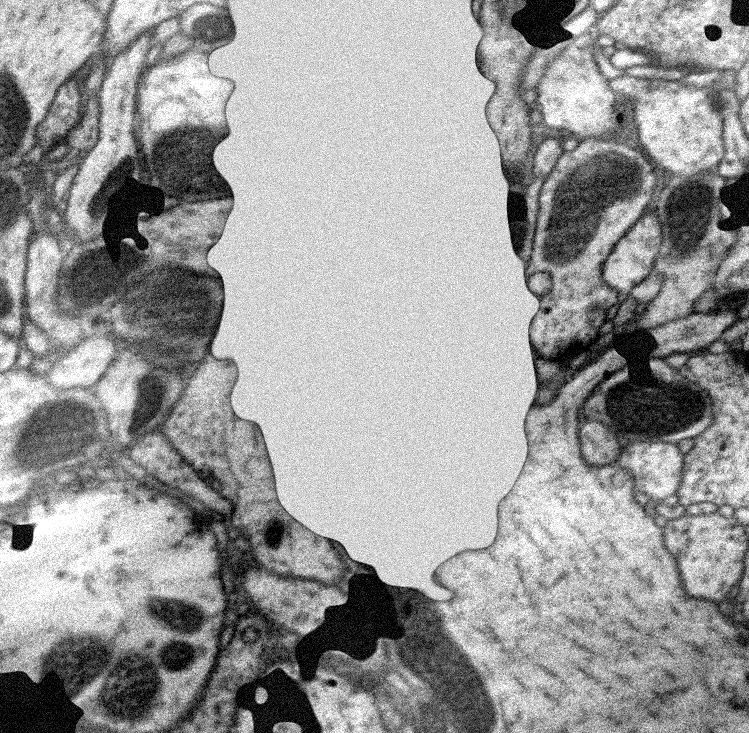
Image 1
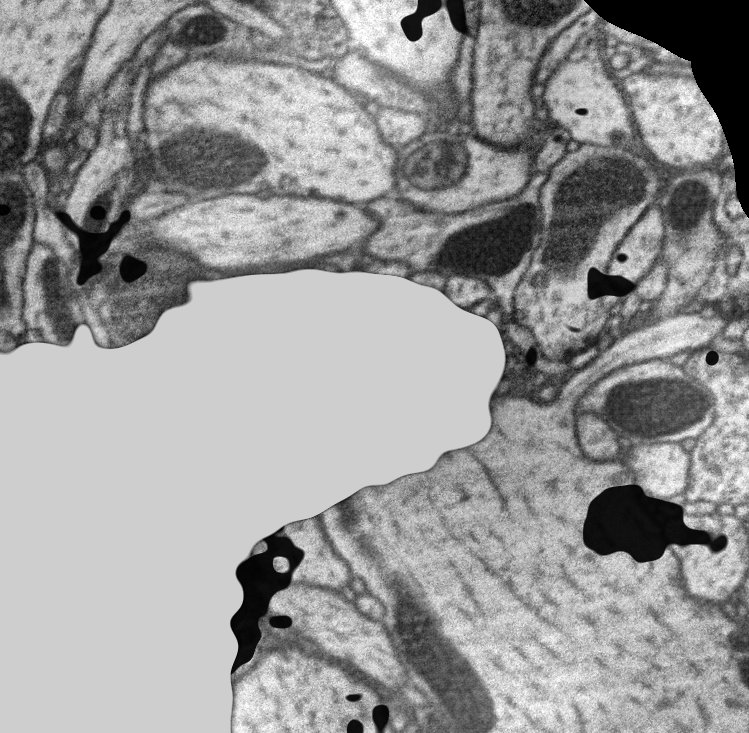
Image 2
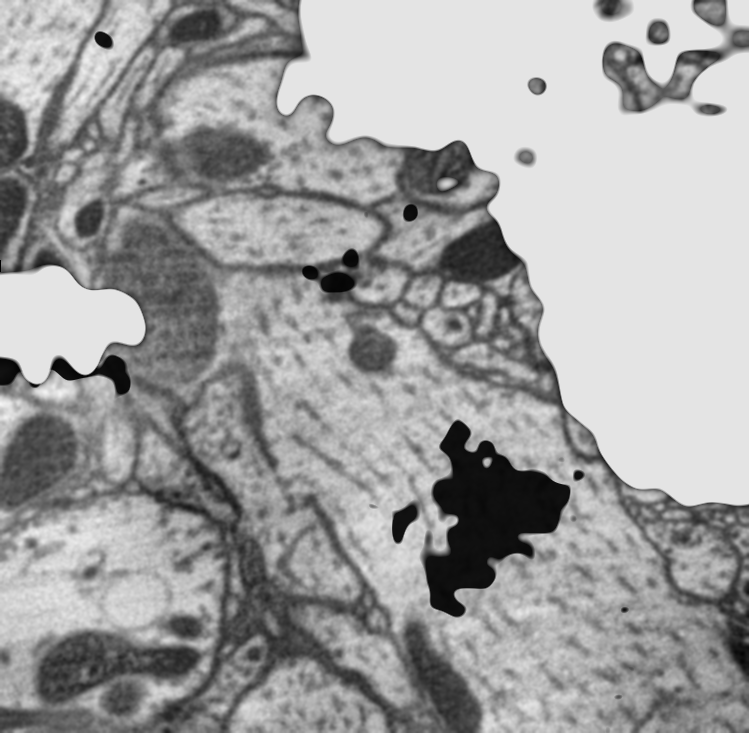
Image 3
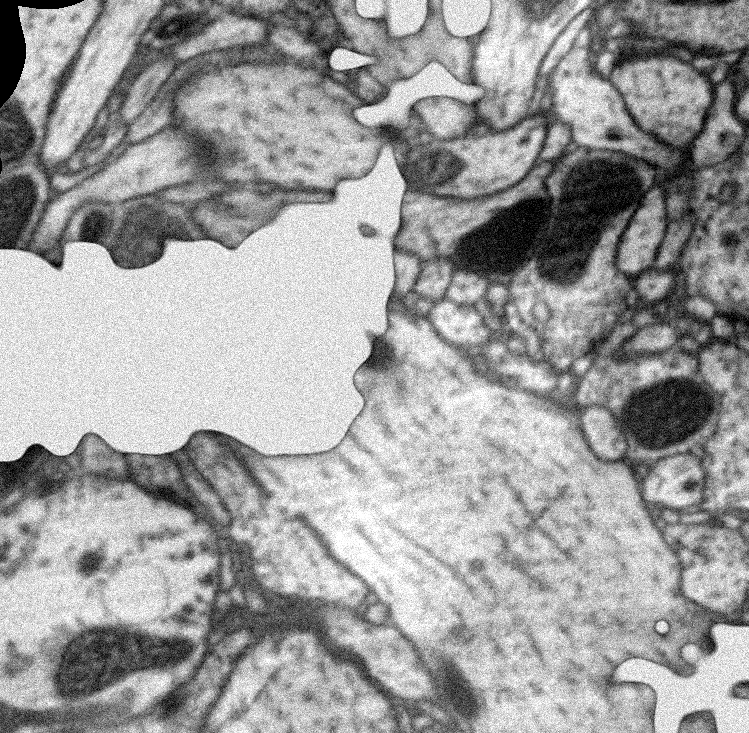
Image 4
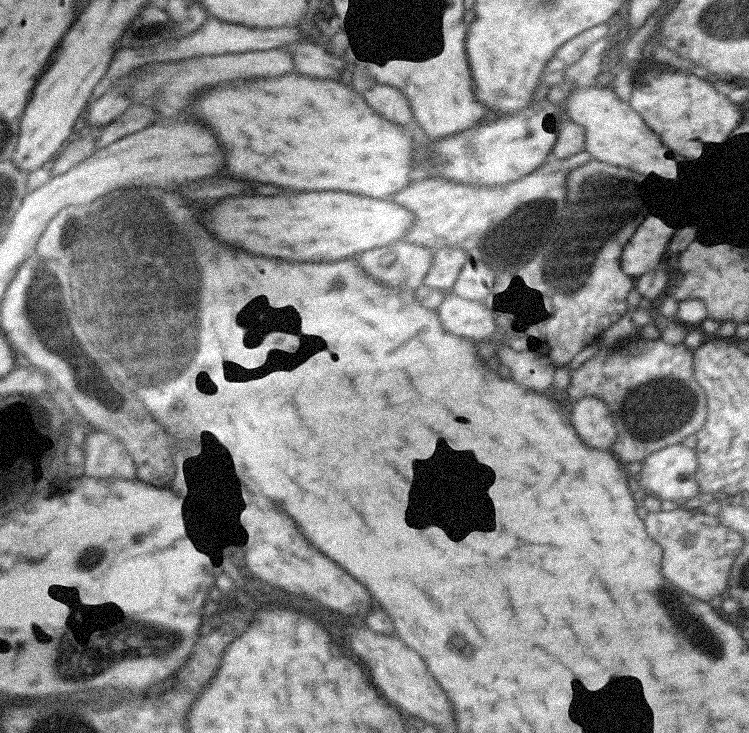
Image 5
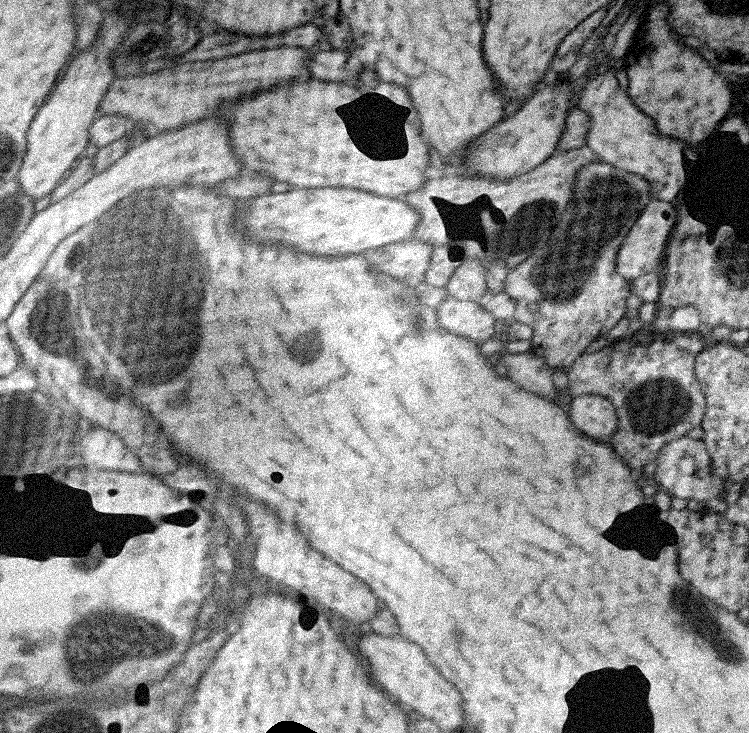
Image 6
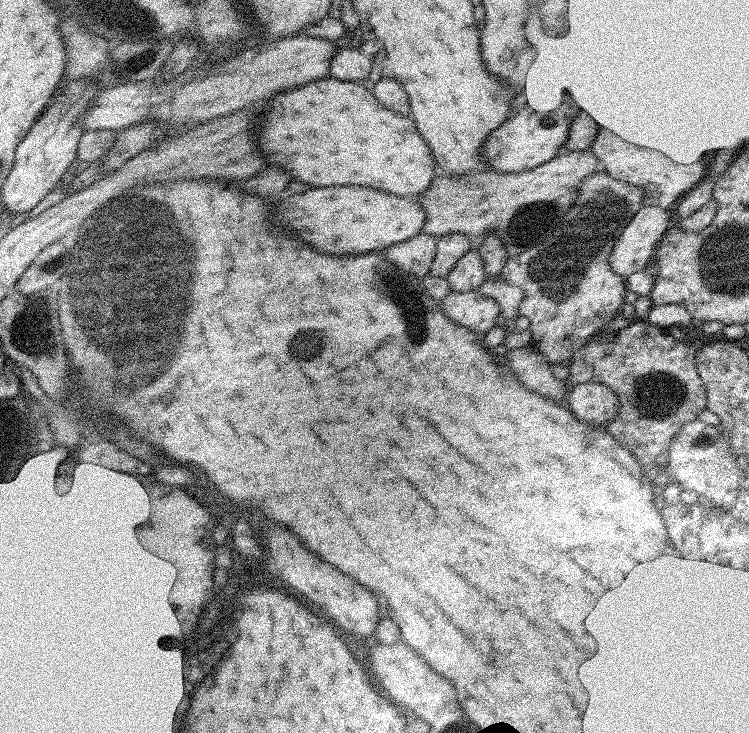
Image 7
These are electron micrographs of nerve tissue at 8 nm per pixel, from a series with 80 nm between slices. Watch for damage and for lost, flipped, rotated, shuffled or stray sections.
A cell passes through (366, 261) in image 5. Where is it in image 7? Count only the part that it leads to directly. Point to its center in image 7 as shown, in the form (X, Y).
(416, 256)

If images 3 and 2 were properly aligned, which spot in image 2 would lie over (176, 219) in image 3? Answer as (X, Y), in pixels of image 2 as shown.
(178, 223)

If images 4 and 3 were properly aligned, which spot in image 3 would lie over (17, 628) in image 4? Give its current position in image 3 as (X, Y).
(8, 630)

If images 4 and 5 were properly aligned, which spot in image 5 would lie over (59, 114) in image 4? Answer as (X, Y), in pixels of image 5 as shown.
(42, 107)

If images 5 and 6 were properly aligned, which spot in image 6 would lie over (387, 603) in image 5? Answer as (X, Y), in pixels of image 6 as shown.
(386, 600)

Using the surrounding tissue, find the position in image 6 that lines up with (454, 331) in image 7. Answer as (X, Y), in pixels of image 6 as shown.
(456, 336)

